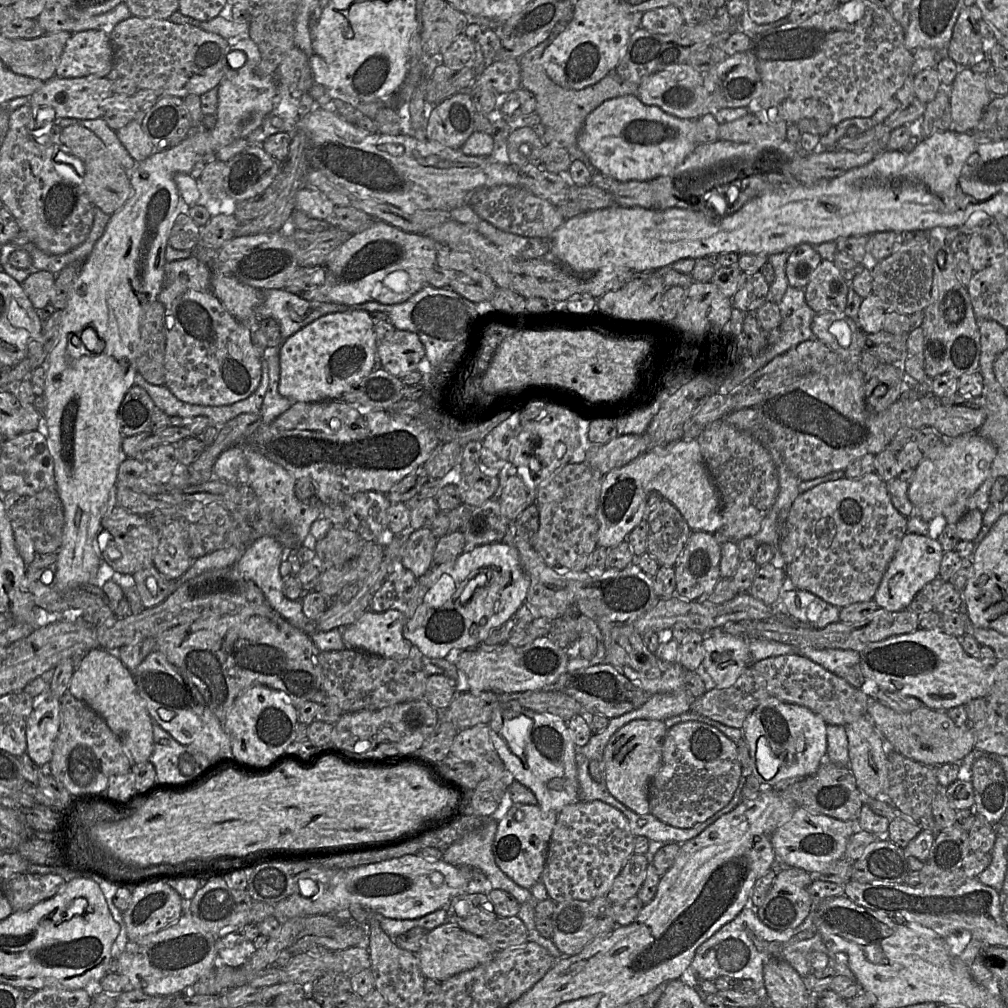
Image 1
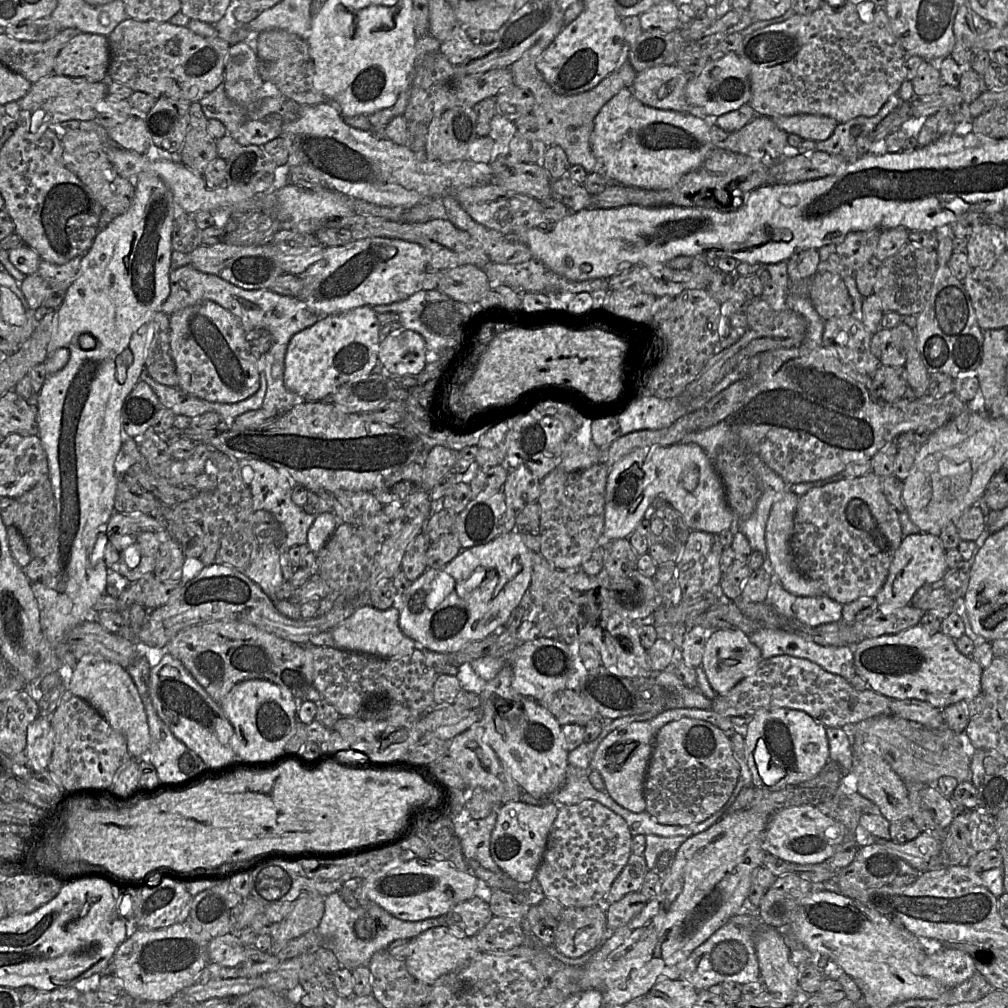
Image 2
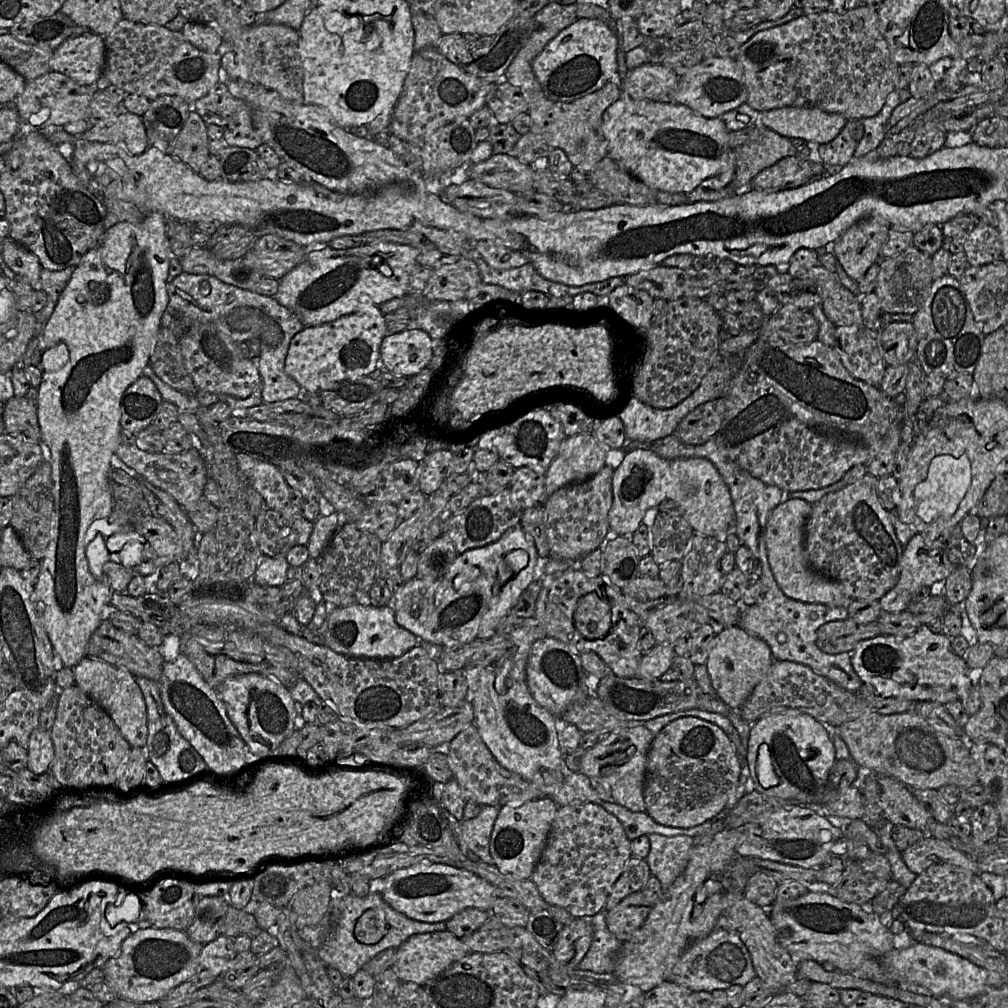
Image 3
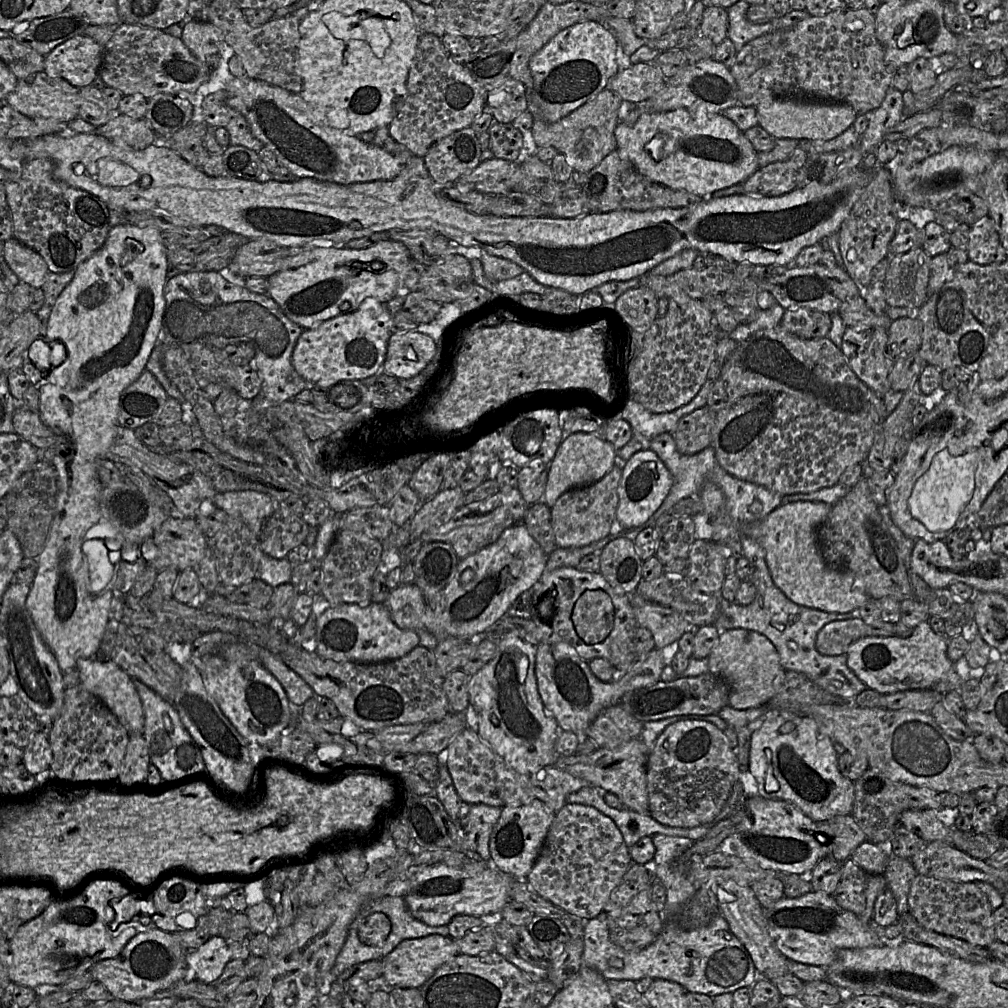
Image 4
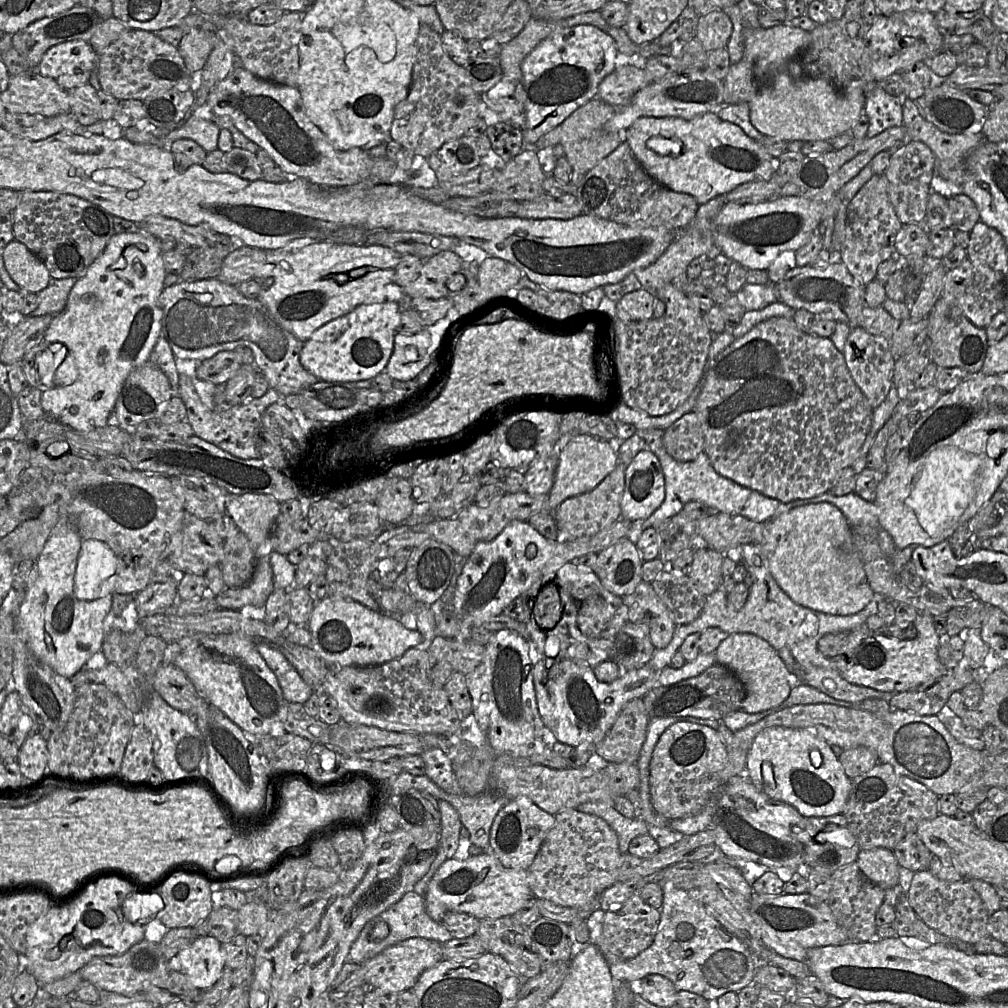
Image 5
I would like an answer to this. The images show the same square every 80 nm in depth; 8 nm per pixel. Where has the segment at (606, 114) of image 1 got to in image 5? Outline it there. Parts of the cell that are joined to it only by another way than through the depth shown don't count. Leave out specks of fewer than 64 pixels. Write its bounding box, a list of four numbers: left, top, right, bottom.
[623,112,776,205]

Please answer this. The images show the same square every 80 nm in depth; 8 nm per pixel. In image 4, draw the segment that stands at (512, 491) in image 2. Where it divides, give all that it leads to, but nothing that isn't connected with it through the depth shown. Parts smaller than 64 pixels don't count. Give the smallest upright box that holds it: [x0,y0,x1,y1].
[517,461,549,505]

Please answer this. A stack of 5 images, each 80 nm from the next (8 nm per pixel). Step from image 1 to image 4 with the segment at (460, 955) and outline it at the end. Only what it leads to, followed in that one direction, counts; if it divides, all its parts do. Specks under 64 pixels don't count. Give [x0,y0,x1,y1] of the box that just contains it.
[381,934,458,988]

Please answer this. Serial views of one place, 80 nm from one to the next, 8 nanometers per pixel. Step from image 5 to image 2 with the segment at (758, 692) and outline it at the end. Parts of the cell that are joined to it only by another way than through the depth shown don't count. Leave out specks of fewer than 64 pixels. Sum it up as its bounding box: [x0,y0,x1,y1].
[701,629,762,695]

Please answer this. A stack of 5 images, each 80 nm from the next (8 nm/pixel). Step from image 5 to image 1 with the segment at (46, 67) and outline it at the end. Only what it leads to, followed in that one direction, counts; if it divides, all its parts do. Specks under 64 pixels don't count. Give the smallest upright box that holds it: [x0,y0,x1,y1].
[55,30,113,78]

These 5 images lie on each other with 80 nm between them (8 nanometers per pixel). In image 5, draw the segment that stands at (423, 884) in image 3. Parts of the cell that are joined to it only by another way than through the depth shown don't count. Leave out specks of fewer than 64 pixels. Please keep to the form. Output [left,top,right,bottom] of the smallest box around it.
[424,853,533,923]

